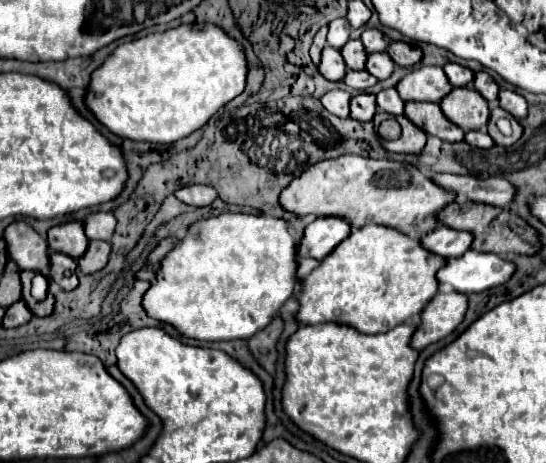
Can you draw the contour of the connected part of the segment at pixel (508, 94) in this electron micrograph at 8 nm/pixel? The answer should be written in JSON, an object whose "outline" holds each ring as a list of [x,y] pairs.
{"outline":[[[502,89],[498,93],[498,105],[508,111],[512,117],[516,117],[518,121],[524,119],[524,113],[528,113],[528,103],[522,95],[518,95],[516,91],[510,91],[510,89]]]}

